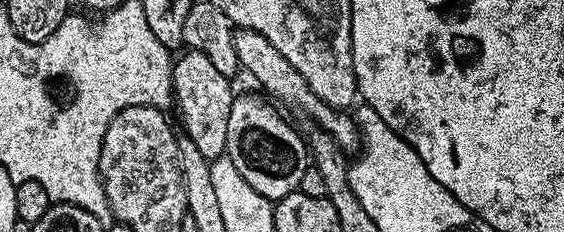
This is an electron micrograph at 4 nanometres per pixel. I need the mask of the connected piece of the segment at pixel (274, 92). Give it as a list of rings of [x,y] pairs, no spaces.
[[[234,28],[233,38],[241,69],[249,72],[257,80],[258,87],[262,89],[258,90],[262,94],[268,95],[274,102],[282,101],[283,104],[306,113],[313,120],[312,124],[330,133],[342,149],[353,151],[358,148],[359,126],[356,120],[348,112],[332,109],[330,105],[323,103],[323,99],[319,99],[319,95],[315,95],[315,91],[307,87],[307,79],[303,79],[303,75],[299,75],[299,71],[295,71],[295,67],[291,67],[291,63],[287,63],[287,59],[283,59],[283,55],[279,55],[279,51],[275,51],[275,47],[271,47],[271,43],[267,43],[267,39],[259,35],[259,31]]]

